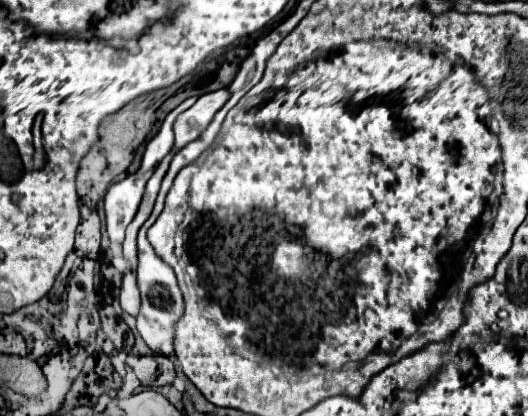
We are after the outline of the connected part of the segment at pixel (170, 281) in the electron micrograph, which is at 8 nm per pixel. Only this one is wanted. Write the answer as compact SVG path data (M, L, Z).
M148 221L138 233L138 287L140 287L142 307L136 317L136 327L152 351L158 351L162 355L172 355L174 353L174 323L180 319L184 311L184 301L182 301L182 293L180 293L174 271L168 265L164 265L164 261L156 255L150 241L146 239L146 231L148 231Z

